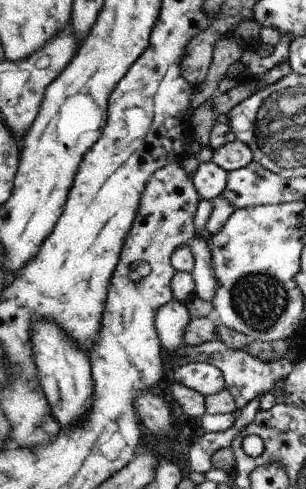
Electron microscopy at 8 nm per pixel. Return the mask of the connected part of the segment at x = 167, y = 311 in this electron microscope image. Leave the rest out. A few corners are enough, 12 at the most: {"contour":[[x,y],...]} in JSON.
{"contour":[[173,299],[157,310],[163,350],[179,349],[190,321],[188,307]]}

